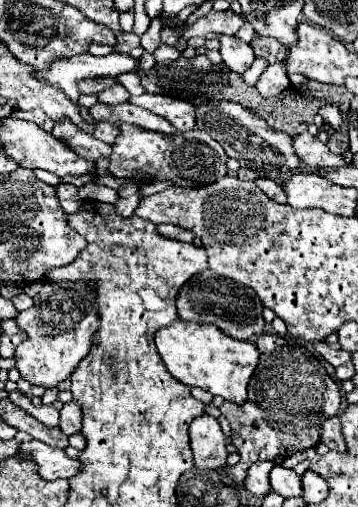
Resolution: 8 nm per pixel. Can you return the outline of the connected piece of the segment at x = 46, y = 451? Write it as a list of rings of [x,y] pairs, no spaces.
[[[36,441],[36,445],[20,445],[20,451],[32,455],[38,465],[38,475],[44,481],[72,479],[82,469],[78,459],[72,459],[66,455],[66,451],[52,449],[40,441]]]

